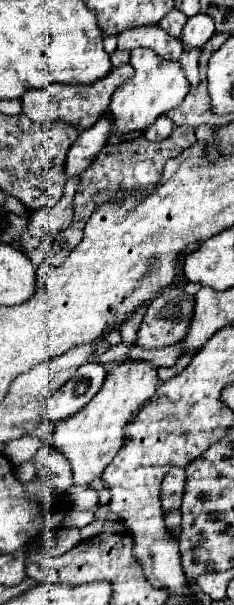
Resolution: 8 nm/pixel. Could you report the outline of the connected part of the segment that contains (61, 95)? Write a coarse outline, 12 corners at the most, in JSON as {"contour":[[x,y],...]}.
{"contour":[[125,63],[91,85],[27,89],[31,121],[89,129],[113,91],[135,73]]}

